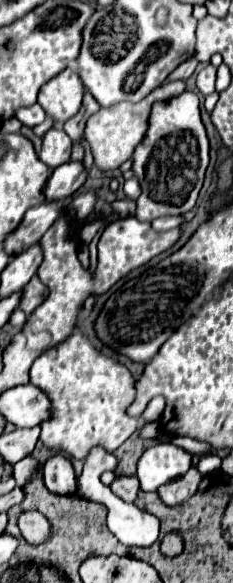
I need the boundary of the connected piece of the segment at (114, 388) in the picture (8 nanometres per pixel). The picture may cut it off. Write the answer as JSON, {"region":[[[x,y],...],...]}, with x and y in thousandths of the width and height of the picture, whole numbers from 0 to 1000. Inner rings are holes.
{"region":[[[339,566],[150,617],[133,659],[185,666],[227,690],[227,717],[176,727],[176,758],[236,775],[335,789],[361,789],[408,762],[485,775],[597,734],[597,720],[545,714],[545,700],[579,686],[571,642],[502,617],[391,597],[382,580]]]}

